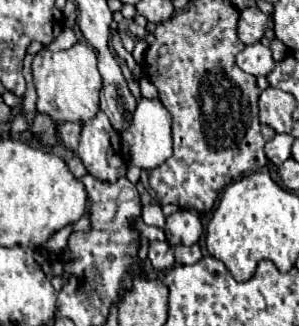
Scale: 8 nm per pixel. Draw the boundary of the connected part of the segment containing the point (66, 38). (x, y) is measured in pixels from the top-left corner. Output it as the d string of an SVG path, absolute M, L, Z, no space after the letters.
M64 28L59 34L57 40L44 48L48 48L48 50L51 50L52 52L57 52L59 50L71 48L71 46L75 45L77 41L74 32L70 28Z

